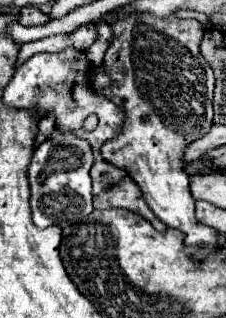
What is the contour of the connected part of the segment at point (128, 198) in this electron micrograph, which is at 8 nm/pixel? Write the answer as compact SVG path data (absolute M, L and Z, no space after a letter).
M124 178L124 182L120 182L120 186L112 186L112 190L106 190L104 194L98 194L94 198L94 208L112 208L112 206L126 208L126 210L132 210L132 212L140 214L158 232L166 230L166 226L152 214L152 210L144 202L142 192L140 192L140 188L136 186L136 182L132 178Z

